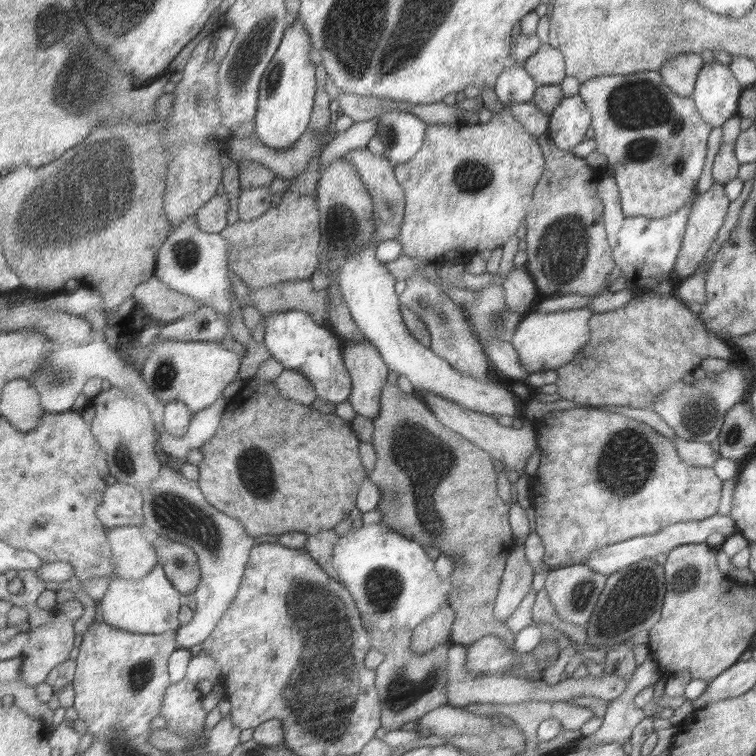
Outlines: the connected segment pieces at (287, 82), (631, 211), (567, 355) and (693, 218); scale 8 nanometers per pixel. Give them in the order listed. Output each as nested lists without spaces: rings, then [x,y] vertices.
[[[303,22],[286,30],[284,42],[274,56],[262,80],[260,112],[256,118],[256,134],[268,146],[288,150],[294,148],[312,125],[317,104],[318,65],[312,60],[313,38]]]
[[[640,71],[634,74],[596,76],[580,83],[579,94],[590,109],[591,127],[597,151],[607,156],[614,168],[622,212],[628,217],[662,219],[682,209],[694,193],[704,162],[711,124],[704,122],[695,101],[675,94],[662,79],[660,71]]]
[[[589,307],[557,312],[531,312],[518,324],[511,344],[518,352],[520,365],[530,374],[566,365],[588,349],[591,331],[588,322],[595,313]]]
[[[713,182],[706,192],[698,194],[698,198],[694,200],[694,206],[690,208],[690,216],[688,216],[688,222],[686,222],[686,232],[684,232],[684,238],[682,238],[682,248],[680,248],[676,264],[674,264],[674,271],[680,278],[688,278],[698,270],[700,262],[704,260],[706,252],[712,246],[712,242],[716,240],[718,230],[724,224],[730,202],[724,185],[718,182]]]

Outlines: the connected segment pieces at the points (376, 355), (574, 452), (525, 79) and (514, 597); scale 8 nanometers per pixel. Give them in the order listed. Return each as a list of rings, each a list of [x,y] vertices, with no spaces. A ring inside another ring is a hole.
[[[368,338],[346,340],[344,355],[354,381],[352,404],[359,414],[378,418],[382,414],[384,389],[392,372],[382,351]]]
[[[576,407],[570,410],[560,410],[560,412],[548,412],[544,417],[533,421],[534,431],[539,437],[537,445],[542,450],[538,469],[536,474],[532,476],[532,491],[536,495],[536,500],[534,500],[536,505],[535,532],[542,541],[542,545],[544,545],[544,564],[548,564],[551,569],[582,564],[590,553],[604,547],[618,544],[635,536],[653,535],[660,532],[664,527],[674,526],[679,522],[710,518],[718,512],[723,480],[718,478],[716,471],[713,468],[692,466],[682,461],[682,457],[676,451],[675,444],[644,422],[630,419],[625,415],[616,413],[616,411],[596,409],[596,407]]]
[[[524,64],[506,66],[496,81],[495,92],[500,102],[506,105],[528,103],[533,100],[536,79],[526,71]]]
[[[516,545],[506,561],[505,574],[501,579],[501,588],[494,609],[494,614],[500,622],[505,623],[524,596],[532,590],[533,575],[534,570],[525,555],[525,546]]]

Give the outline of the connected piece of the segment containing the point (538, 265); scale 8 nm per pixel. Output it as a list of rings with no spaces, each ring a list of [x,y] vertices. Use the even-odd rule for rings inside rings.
[[[548,134],[536,139],[546,164],[532,196],[532,208],[524,220],[527,228],[527,261],[524,267],[534,277],[538,292],[543,297],[566,293],[587,297],[600,295],[610,288],[608,274],[616,267],[603,221],[603,201],[598,194],[598,181],[602,172],[588,165],[585,158],[576,157],[572,151],[558,149]]]

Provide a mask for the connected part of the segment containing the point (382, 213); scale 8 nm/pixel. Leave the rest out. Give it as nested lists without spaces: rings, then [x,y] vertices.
[[[370,148],[352,150],[344,158],[352,161],[358,167],[358,171],[362,173],[362,179],[366,181],[368,189],[373,194],[379,238],[382,240],[398,240],[399,236],[404,232],[406,208],[408,208],[408,199],[406,198],[408,198],[408,195],[406,195],[406,188],[398,179],[398,173],[396,173],[397,164],[390,157],[386,157],[386,155],[376,155]]]

